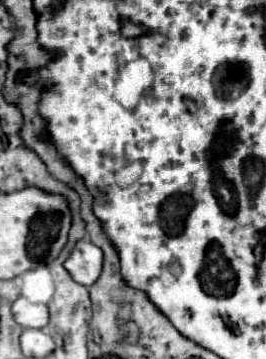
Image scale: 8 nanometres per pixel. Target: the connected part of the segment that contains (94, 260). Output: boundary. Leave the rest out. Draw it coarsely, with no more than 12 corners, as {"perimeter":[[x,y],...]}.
{"perimeter":[[83,238],[65,268],[91,286],[101,276],[103,250]]}

